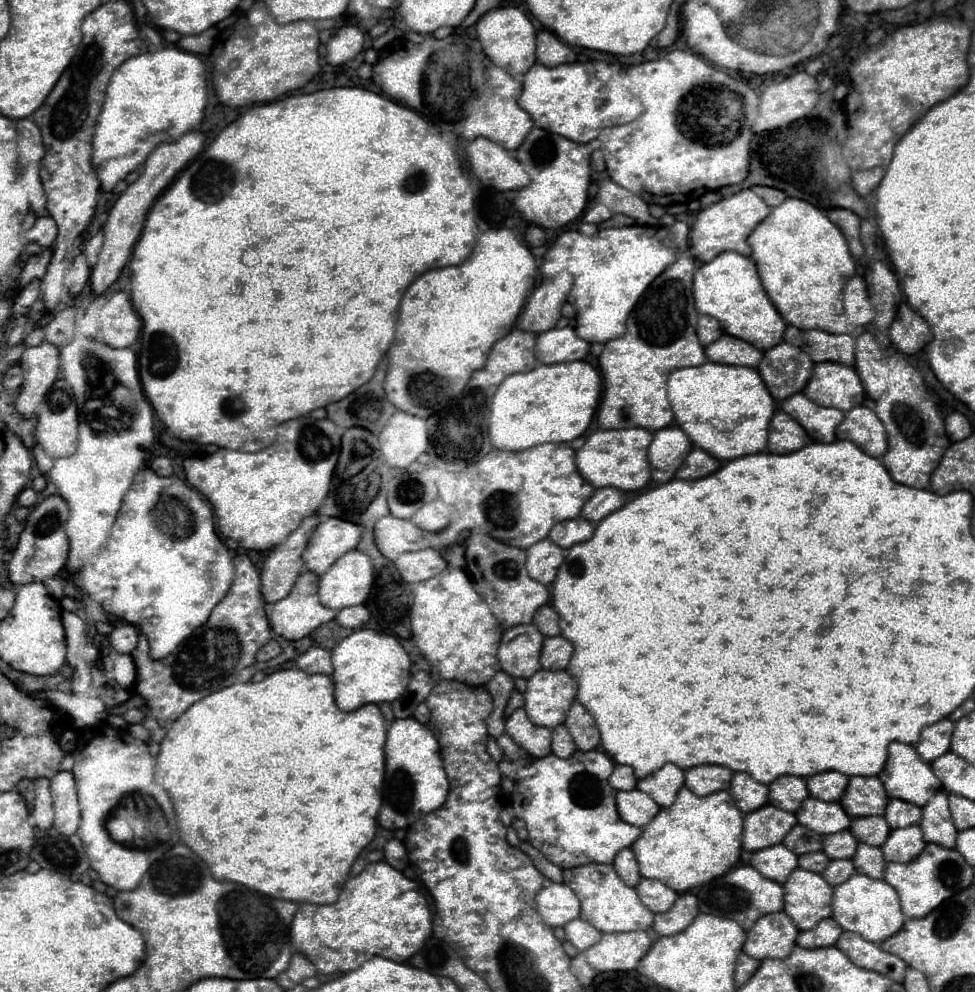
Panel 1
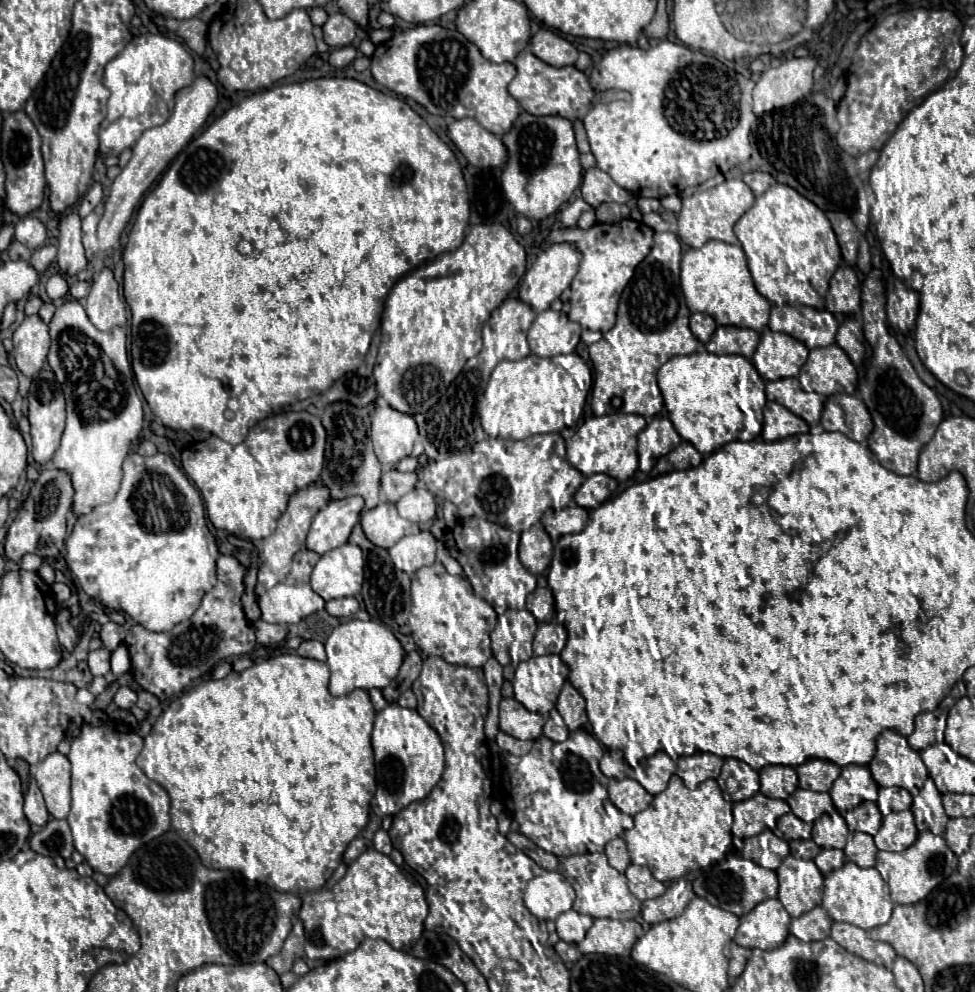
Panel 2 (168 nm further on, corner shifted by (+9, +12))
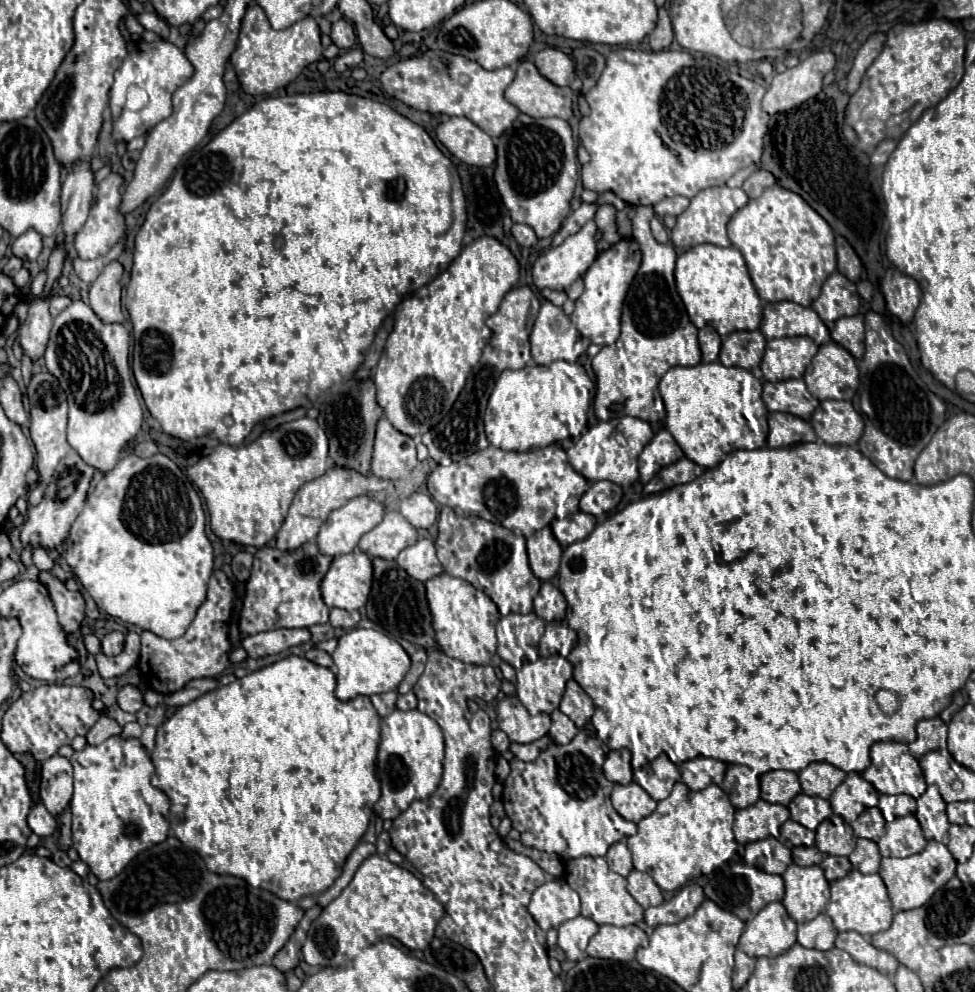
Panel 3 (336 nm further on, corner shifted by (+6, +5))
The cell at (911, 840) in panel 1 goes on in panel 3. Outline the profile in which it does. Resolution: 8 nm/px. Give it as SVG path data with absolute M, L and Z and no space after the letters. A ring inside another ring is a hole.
M914 814L886 824L884 836L878 840L882 856L912 856L922 852L924 846L926 838Z

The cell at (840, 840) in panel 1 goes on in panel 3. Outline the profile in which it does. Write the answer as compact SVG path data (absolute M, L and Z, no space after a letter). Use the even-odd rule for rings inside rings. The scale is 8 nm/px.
M836 814L816 828L816 846L830 856L848 856L854 850L852 828Z

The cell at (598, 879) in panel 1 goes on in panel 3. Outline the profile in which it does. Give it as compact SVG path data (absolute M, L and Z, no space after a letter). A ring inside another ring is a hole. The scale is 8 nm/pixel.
M574 858L566 862L564 880L574 888L582 902L582 916L594 920L596 924L612 926L632 926L644 920L644 908L628 894L626 878L618 876L608 868L604 858Z

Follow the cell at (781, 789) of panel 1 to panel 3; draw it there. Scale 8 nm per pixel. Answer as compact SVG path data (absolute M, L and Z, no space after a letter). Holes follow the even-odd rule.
M772 770L760 778L760 788L762 788L762 794L760 794L762 800L788 806L790 800L796 794L800 794L800 780L796 772Z

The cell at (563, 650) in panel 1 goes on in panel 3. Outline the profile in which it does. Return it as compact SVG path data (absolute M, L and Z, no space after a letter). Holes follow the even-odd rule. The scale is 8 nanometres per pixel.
M548 622L546 632L540 640L538 652L542 658L558 654L558 656L568 656L570 650L576 644L576 632L570 630L566 624L560 622Z

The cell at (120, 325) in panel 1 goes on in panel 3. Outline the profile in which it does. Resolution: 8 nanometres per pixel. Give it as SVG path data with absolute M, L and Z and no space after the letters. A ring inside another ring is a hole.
M110 262L104 272L92 282L90 286L90 308L94 314L106 324L122 324L122 304L120 304L120 278L122 278L122 264Z

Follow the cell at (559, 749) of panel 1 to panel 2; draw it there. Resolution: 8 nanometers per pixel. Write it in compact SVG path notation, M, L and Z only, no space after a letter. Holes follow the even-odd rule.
M555 709L549 713L549 719L547 719L545 727L543 727L543 735L547 735L551 741L565 741L567 735L569 735L567 725L563 723L561 715Z

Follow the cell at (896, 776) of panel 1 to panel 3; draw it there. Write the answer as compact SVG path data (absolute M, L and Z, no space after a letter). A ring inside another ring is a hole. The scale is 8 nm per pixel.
M876 742L870 748L872 764L862 776L874 784L880 794L908 794L920 798L926 780L918 760L902 742Z

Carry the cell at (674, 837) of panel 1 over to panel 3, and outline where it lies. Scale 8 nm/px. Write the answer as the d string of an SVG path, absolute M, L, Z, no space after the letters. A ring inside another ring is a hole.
M676 782L672 794L660 800L656 810L638 822L638 834L628 838L634 868L646 872L662 890L678 890L700 874L710 874L736 854L736 840L732 834L734 806L726 792L710 784L694 792L686 784Z

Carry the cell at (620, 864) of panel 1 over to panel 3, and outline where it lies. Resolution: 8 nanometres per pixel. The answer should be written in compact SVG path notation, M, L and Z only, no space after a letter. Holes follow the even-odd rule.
M616 842L610 846L608 854L606 854L606 862L610 866L610 870L614 870L620 876L628 876L632 872L632 858L630 858L630 850L626 848L626 842Z

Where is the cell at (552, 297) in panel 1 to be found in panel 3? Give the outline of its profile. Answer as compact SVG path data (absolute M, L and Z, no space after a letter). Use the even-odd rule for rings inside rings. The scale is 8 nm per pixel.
M590 220L578 234L568 236L560 246L550 248L546 254L542 254L532 268L533 285L540 290L550 288L550 290L568 290L572 282L576 282L586 268L594 262L594 256L598 254L596 250L596 242L594 242L594 232L596 232L596 224Z

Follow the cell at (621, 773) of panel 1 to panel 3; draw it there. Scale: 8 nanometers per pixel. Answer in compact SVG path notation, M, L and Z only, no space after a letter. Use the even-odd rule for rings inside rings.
M610 752L604 762L604 774L610 782L616 784L630 784L632 782L632 768L630 768L630 752Z

